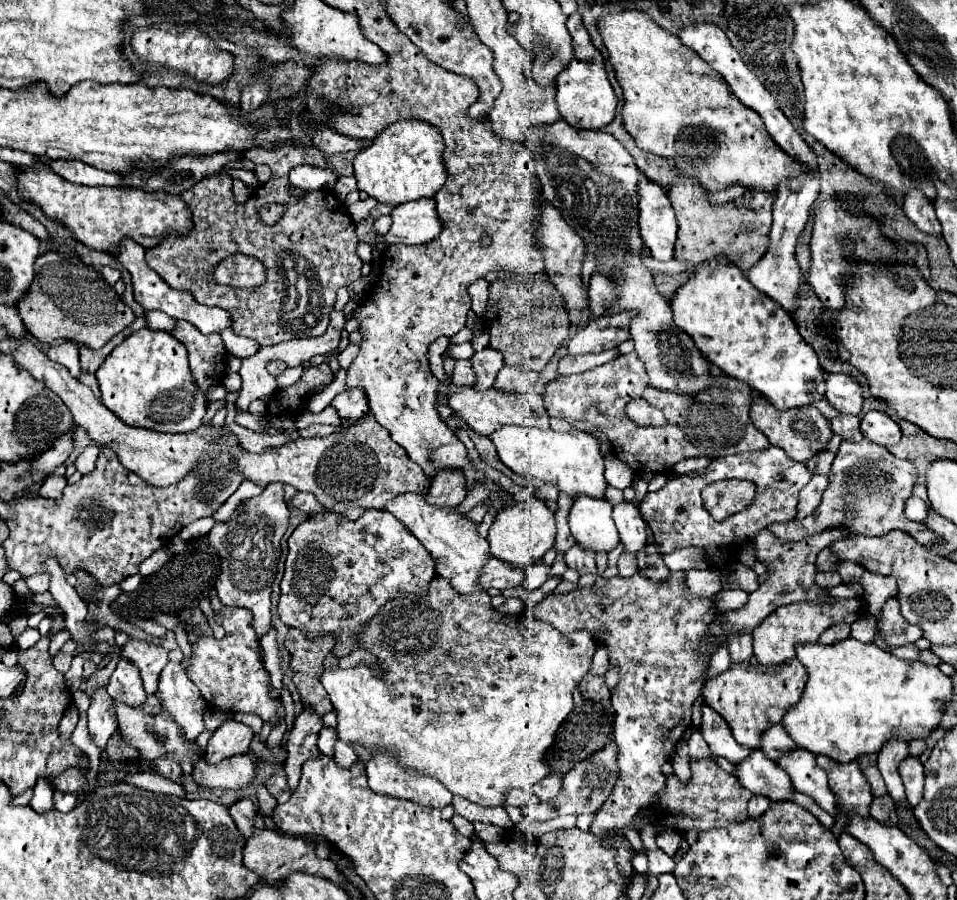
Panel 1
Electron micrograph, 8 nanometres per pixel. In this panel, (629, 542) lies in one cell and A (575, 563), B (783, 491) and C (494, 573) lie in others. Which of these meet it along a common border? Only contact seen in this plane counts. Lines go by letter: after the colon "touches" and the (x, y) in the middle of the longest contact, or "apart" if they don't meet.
A: apart
B: touches (641, 516)
C: apart

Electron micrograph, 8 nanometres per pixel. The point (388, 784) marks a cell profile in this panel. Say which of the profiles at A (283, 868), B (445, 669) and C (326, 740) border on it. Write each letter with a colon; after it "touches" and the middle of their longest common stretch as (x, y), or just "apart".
A: apart
B: touches (426, 776)
C: apart

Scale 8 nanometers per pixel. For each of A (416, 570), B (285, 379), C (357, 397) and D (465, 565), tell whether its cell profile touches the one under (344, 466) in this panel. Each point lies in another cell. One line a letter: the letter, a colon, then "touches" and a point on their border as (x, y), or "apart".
A: touches (352, 519)
B: apart
C: touches (357, 419)
D: touches (404, 494)

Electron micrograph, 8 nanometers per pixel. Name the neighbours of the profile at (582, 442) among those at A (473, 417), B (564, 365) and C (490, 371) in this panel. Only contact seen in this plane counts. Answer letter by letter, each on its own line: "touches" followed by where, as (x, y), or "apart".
A: touches (520, 425)
B: apart
C: apart

